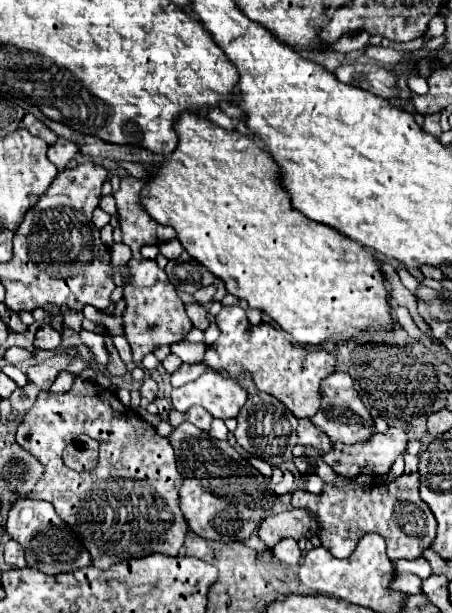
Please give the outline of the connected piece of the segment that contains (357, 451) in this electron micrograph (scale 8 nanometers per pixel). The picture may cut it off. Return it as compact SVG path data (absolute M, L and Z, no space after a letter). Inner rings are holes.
M388 426L386 432L372 436L364 444L334 442L332 452L324 454L324 462L336 472L346 476L358 474L386 474L398 454L406 448L406 434L402 428Z

